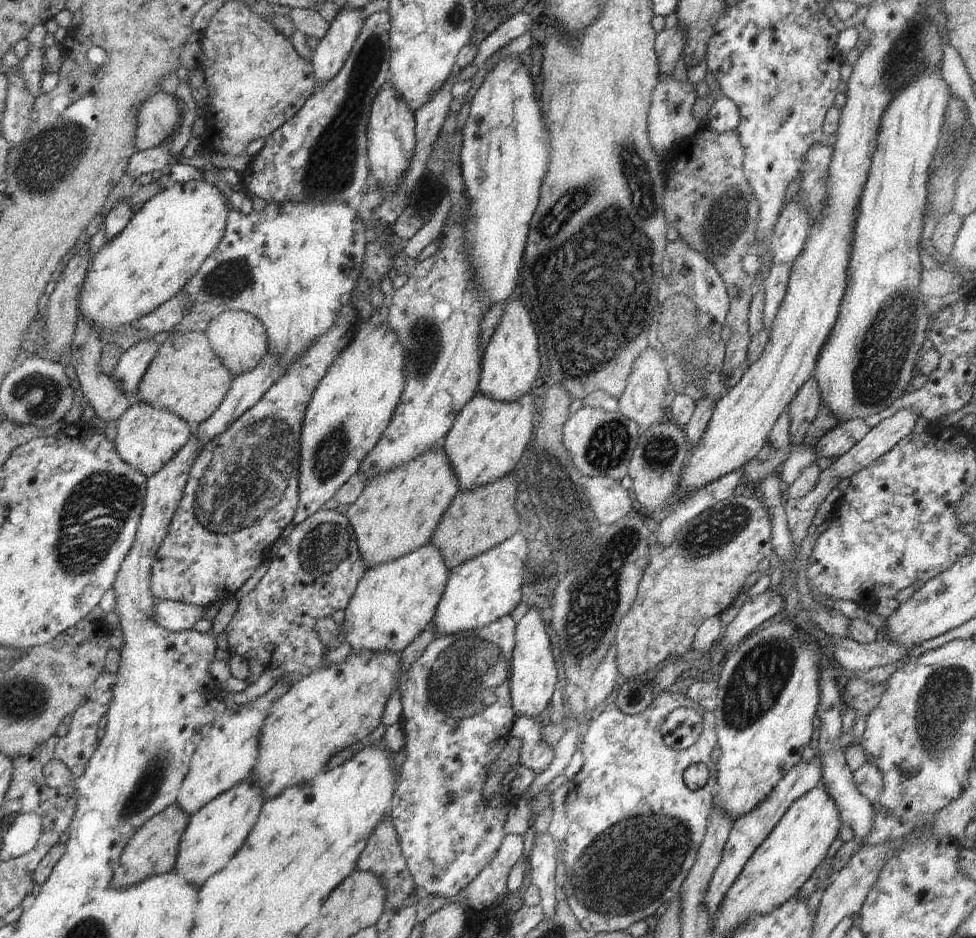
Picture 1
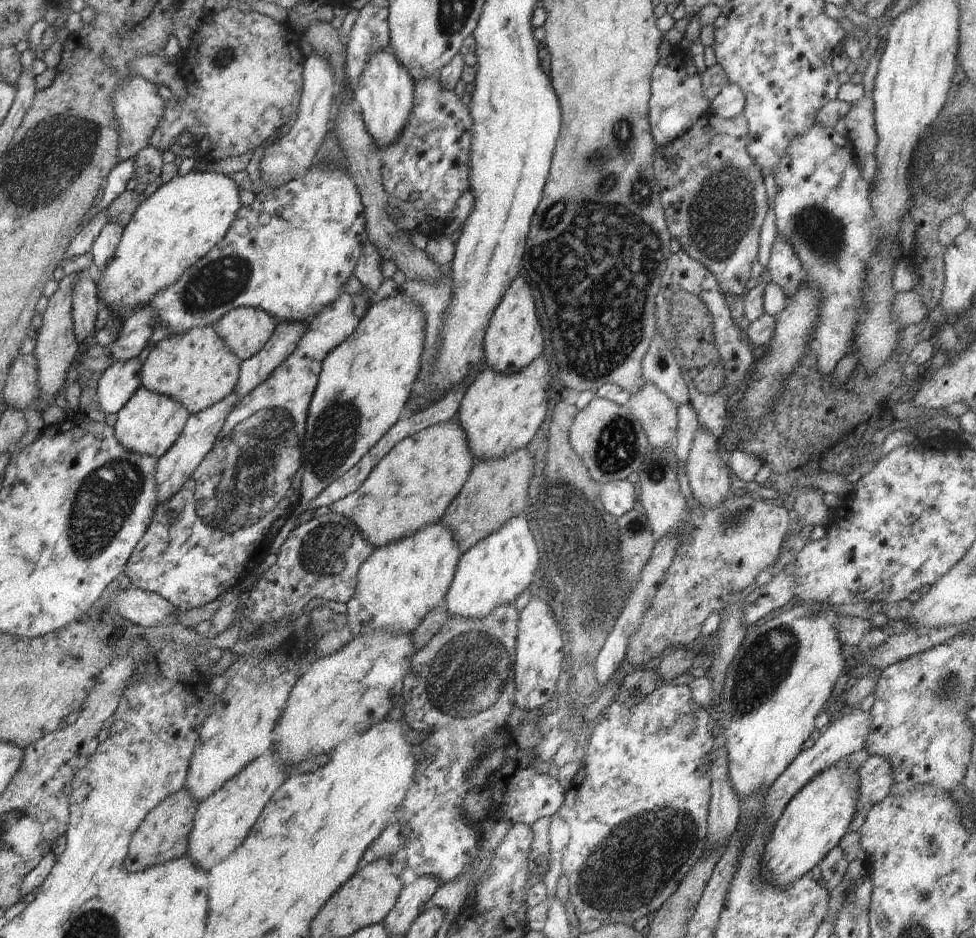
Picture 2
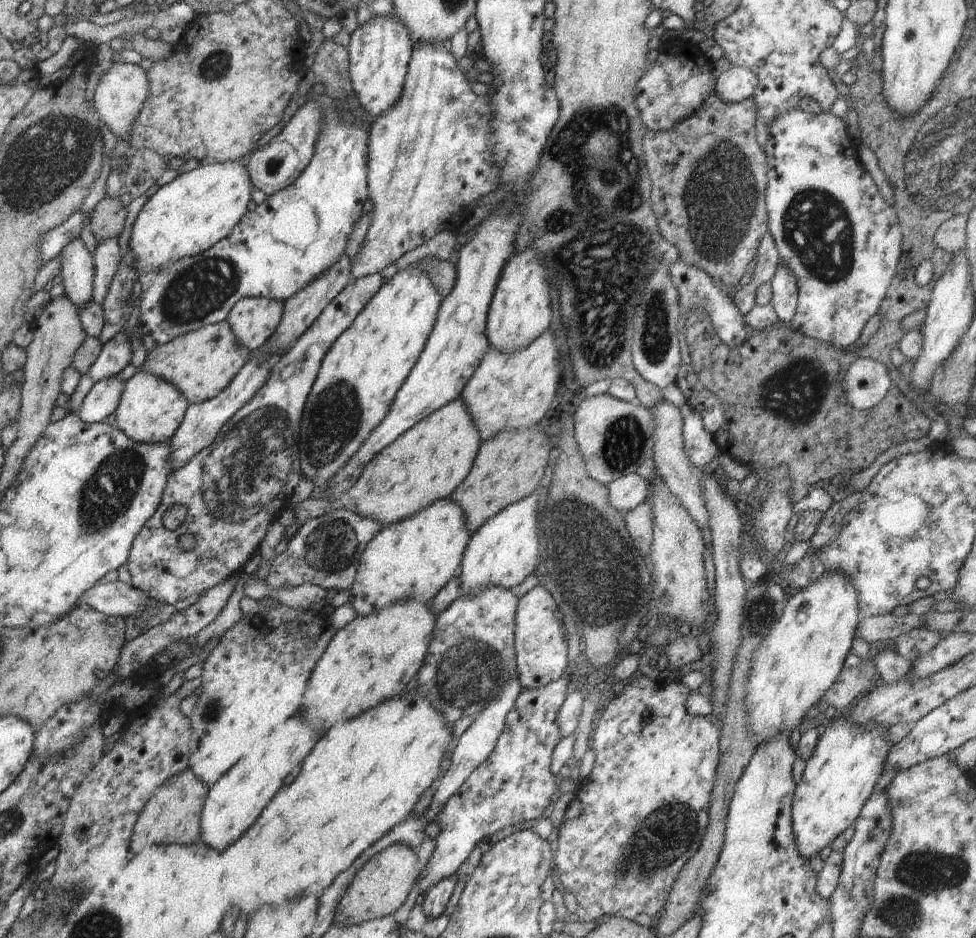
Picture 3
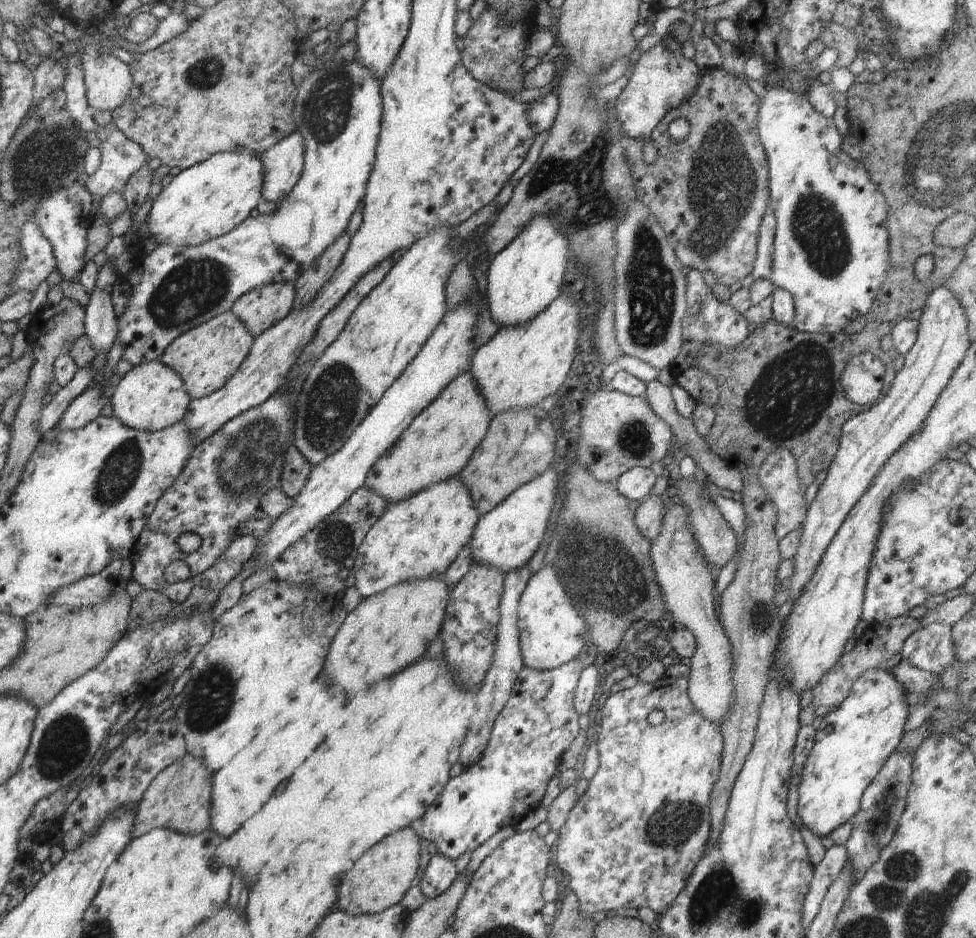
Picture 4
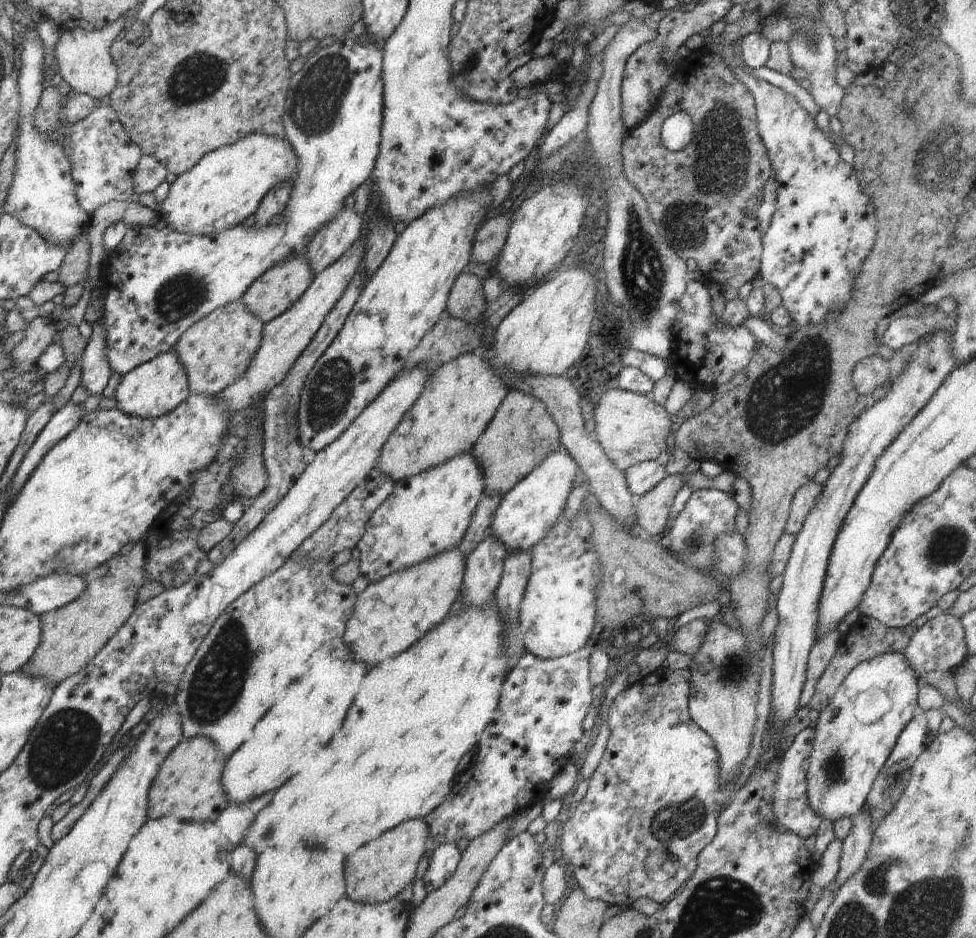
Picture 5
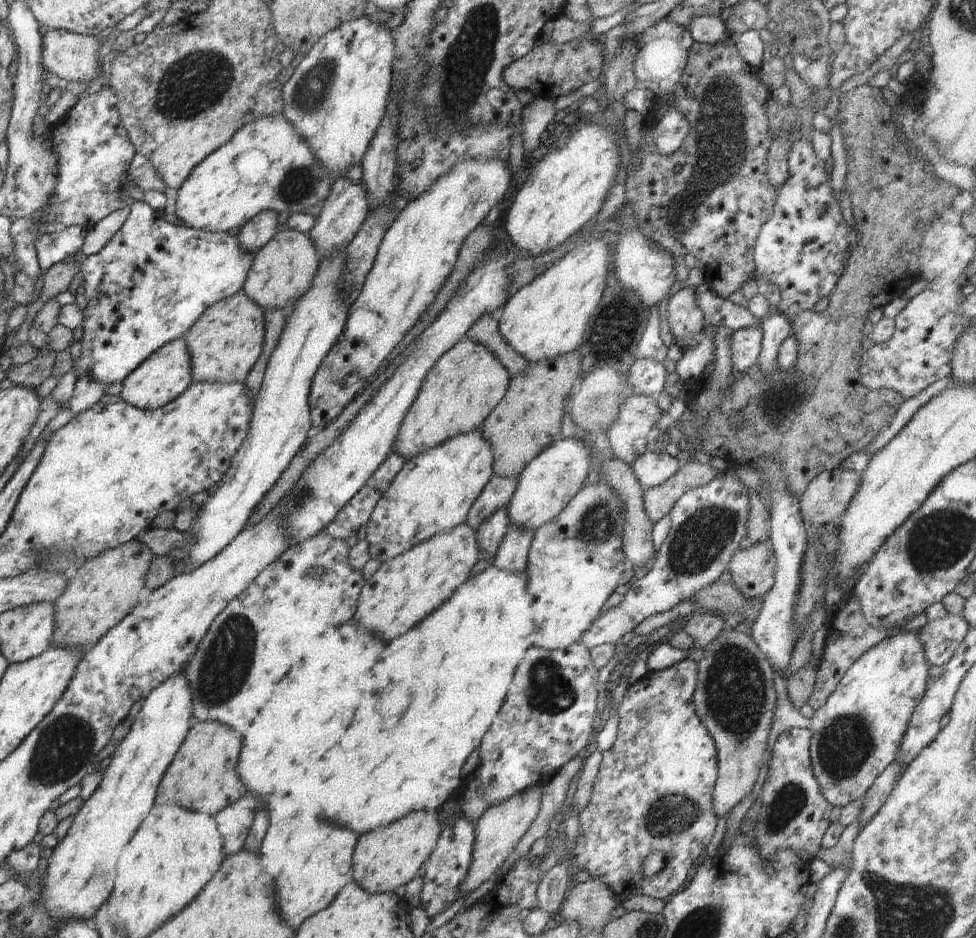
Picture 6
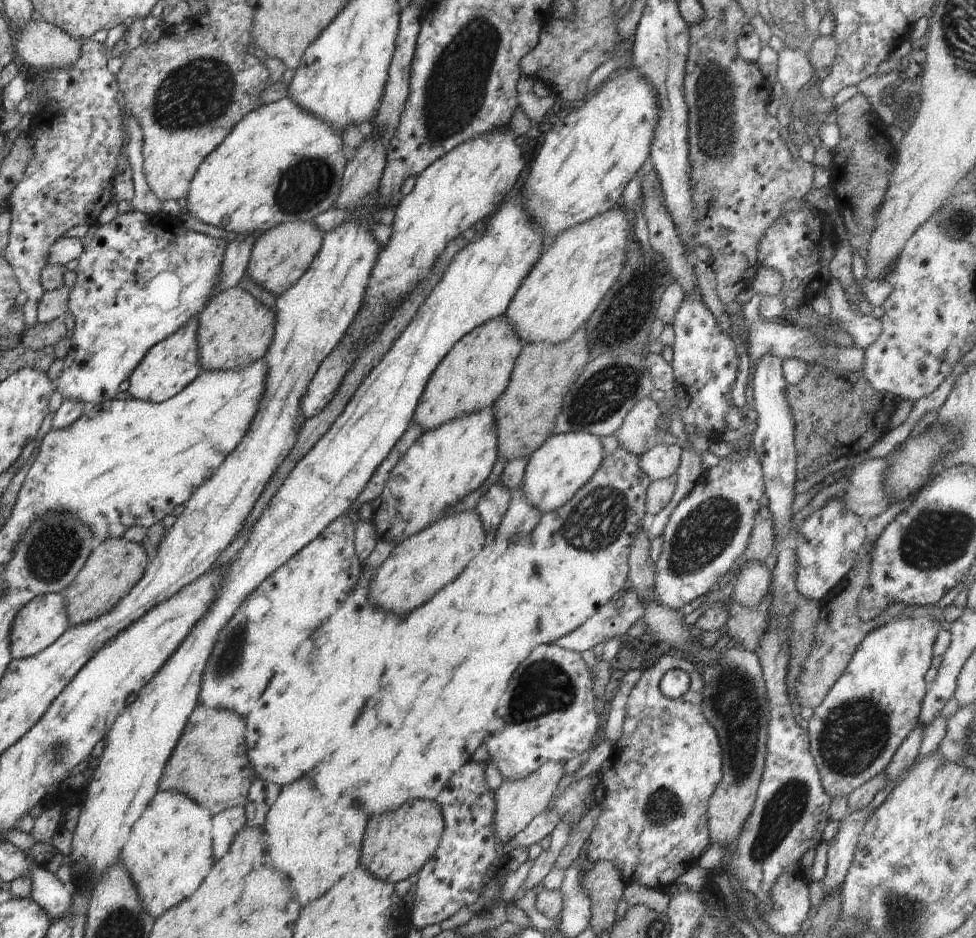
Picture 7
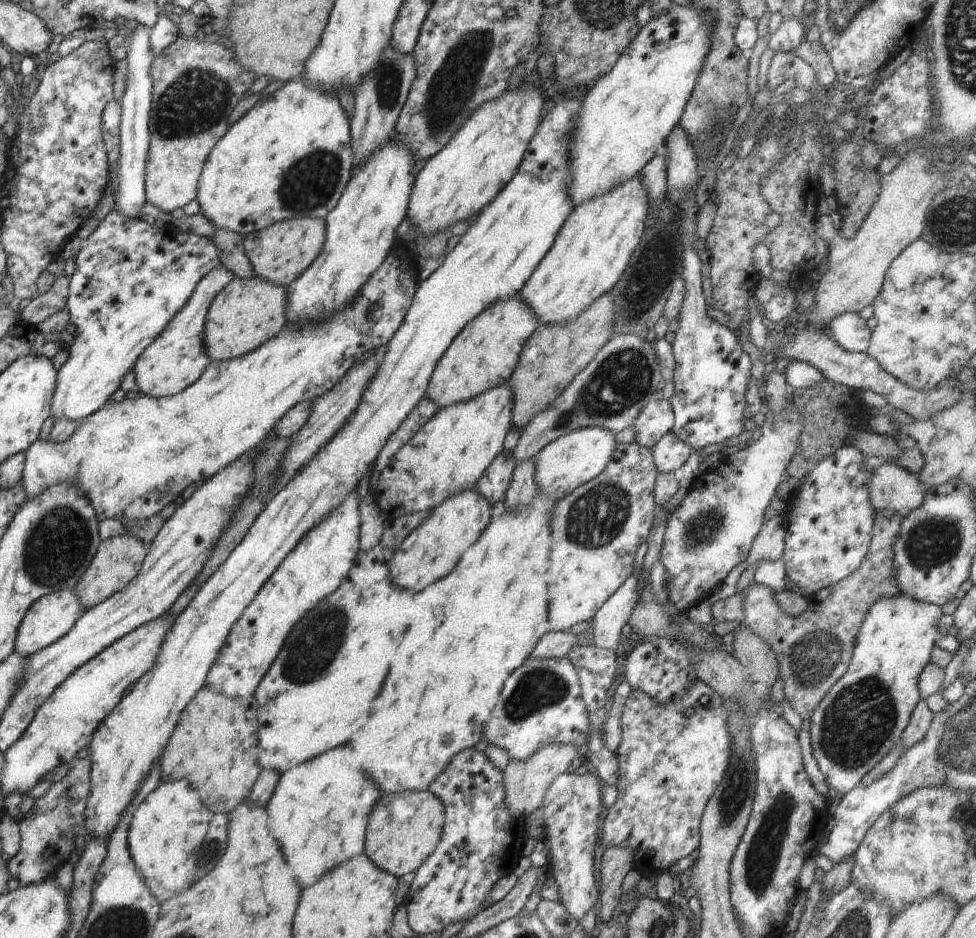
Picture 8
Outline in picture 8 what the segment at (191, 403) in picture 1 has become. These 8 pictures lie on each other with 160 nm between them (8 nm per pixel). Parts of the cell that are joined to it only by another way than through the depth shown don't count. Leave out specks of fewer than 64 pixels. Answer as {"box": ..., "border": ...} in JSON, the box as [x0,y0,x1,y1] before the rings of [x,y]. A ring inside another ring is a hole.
{"box":[204,275,287,361],"border":[[[254,275],[251,279],[234,278],[219,292],[209,306],[204,346],[211,361],[228,361],[255,351],[266,340],[274,338],[284,326],[287,288],[262,280]]]}

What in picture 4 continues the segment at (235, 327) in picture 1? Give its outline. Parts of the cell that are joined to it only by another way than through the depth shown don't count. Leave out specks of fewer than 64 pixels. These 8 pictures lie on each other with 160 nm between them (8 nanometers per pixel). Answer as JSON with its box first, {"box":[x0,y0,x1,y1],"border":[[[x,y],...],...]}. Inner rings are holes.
{"box":[231,283,296,338],"border":[[[274,283],[244,294],[231,309],[256,338],[290,314],[296,298],[294,283]]]}

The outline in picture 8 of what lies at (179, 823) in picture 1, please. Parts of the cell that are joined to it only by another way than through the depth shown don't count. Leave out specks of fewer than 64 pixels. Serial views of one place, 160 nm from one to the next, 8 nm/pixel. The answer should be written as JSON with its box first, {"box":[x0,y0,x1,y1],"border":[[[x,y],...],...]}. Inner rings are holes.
{"box":[159,687,262,814],"border":[[[208,687],[200,689],[180,715],[169,743],[159,760],[161,783],[187,780],[213,814],[230,812],[247,800],[262,768],[256,758],[258,744],[258,702],[250,698],[227,697]]]}

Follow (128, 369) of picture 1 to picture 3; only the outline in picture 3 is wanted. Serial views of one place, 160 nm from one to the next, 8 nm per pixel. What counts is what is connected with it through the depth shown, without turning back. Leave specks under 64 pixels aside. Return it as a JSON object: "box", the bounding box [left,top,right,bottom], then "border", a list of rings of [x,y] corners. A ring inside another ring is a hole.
{"box":[79,376,125,423],"border":[[[117,376],[99,380],[82,401],[79,417],[87,423],[106,420],[118,408],[125,382]]]}

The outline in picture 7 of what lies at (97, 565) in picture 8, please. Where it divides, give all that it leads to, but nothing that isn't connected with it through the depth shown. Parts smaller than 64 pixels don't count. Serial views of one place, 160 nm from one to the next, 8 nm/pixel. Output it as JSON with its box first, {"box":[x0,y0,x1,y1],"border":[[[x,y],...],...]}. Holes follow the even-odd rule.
{"box":[63,537,150,627],"border":[[[120,537],[103,541],[91,552],[74,582],[63,592],[70,627],[89,623],[109,613],[134,588],[150,563],[146,547]]]}

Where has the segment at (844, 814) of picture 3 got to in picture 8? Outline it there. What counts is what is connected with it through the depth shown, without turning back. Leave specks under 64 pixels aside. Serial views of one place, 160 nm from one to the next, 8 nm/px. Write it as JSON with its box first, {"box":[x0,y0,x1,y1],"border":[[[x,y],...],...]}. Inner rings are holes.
{"box":[810,593,942,795],"border":[[[900,593],[896,597],[882,597],[870,607],[857,634],[846,674],[830,688],[810,718],[813,756],[829,788],[845,795],[860,786],[866,773],[870,772],[894,745],[899,744],[912,711],[921,699],[918,679],[930,662],[930,652],[937,640],[938,623],[942,615],[942,609],[938,605],[917,601]]]}

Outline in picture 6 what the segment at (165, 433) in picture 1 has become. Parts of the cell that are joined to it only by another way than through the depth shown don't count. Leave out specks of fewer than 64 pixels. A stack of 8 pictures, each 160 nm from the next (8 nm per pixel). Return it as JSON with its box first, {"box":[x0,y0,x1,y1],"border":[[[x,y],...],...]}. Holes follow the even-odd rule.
{"box":[122,338,193,410],"border":[[[184,338],[165,344],[122,381],[122,400],[144,410],[162,408],[172,402],[193,383],[190,357]]]}

